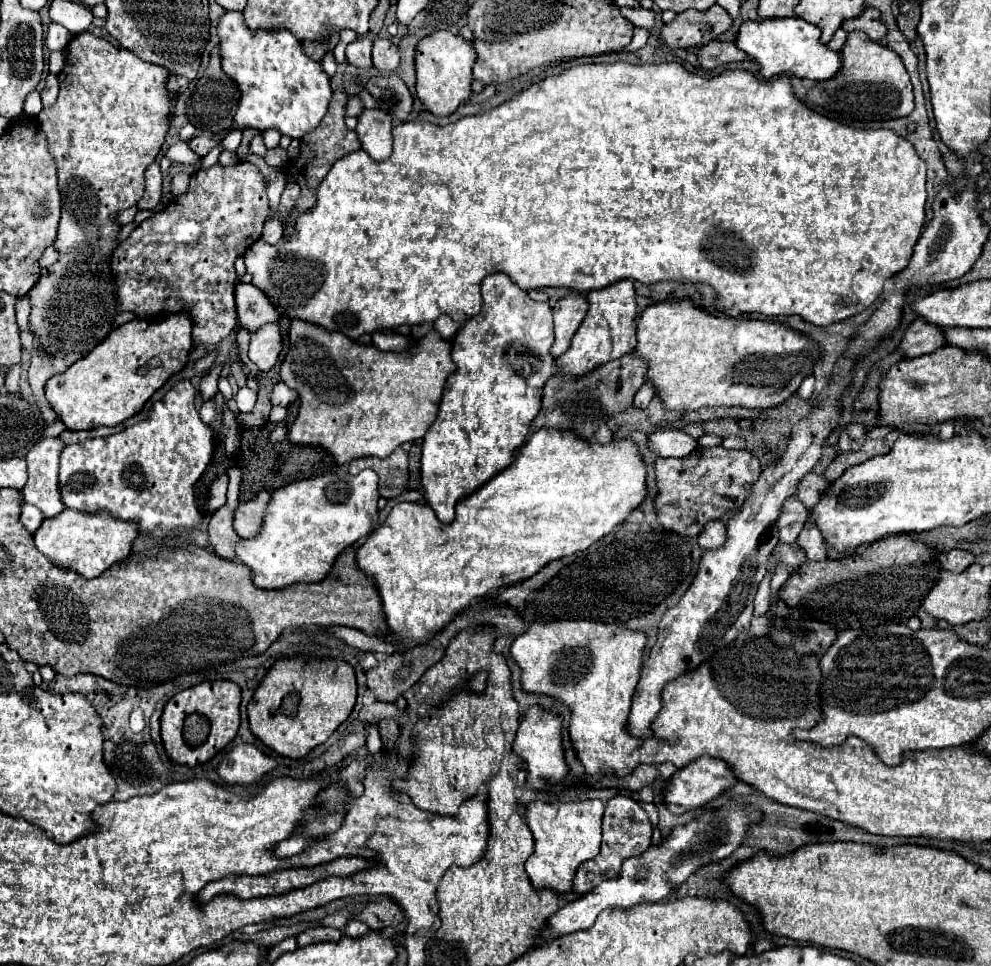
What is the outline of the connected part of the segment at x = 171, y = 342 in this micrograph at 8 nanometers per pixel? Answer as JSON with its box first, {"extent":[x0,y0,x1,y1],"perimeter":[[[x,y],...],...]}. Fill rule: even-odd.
{"extent":[45,316,191,430],"perimeter":[[[157,316],[155,320],[131,320],[109,332],[109,336],[83,360],[77,360],[63,374],[53,376],[45,394],[57,416],[65,422],[69,430],[91,430],[97,426],[117,426],[127,418],[135,416],[143,404],[177,372],[181,372],[189,360],[191,352],[191,316]]]}

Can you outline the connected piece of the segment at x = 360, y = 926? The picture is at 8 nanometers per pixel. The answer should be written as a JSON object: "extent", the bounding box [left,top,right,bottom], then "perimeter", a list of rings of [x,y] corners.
{"extent":[343,920,369,938],"perimeter":[[[351,920],[351,922],[343,928],[343,932],[345,932],[347,936],[351,936],[351,938],[363,936],[367,930],[369,930],[369,926],[367,926],[365,922],[361,922],[361,920]]]}

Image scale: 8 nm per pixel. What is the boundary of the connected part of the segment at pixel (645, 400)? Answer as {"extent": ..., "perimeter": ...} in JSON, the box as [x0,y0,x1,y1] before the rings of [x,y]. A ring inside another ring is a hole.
{"extent":[634,382,657,408],"perimeter":[[[645,382],[635,394],[634,404],[639,408],[644,408],[649,404],[656,393],[657,390],[651,383]]]}

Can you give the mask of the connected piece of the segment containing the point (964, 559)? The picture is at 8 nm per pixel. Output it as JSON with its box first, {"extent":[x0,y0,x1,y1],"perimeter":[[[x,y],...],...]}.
{"extent":[939,550,975,572],"perimeter":[[[951,550],[951,552],[939,554],[939,560],[941,560],[945,570],[963,572],[971,562],[975,562],[975,556],[971,552],[965,552],[965,550]]]}

